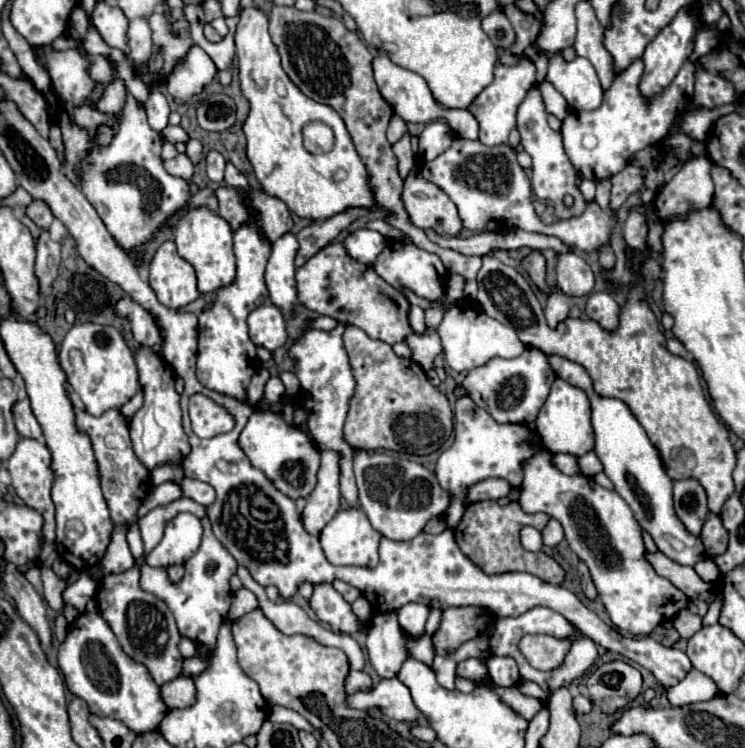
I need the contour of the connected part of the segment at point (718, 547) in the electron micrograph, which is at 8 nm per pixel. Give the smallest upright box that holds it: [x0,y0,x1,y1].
[701,514,727,558]

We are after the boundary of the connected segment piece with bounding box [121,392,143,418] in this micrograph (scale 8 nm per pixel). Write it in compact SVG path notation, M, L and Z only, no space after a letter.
M137 392L137 394L121 408L121 412L123 412L127 418L131 418L141 406L143 406L143 392Z

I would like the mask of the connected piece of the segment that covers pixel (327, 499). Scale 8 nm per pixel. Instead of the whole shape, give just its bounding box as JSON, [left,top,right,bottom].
[303,446,341,536]

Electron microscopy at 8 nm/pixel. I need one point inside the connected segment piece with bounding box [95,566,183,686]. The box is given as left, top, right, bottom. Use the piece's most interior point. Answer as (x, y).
(146, 630)

